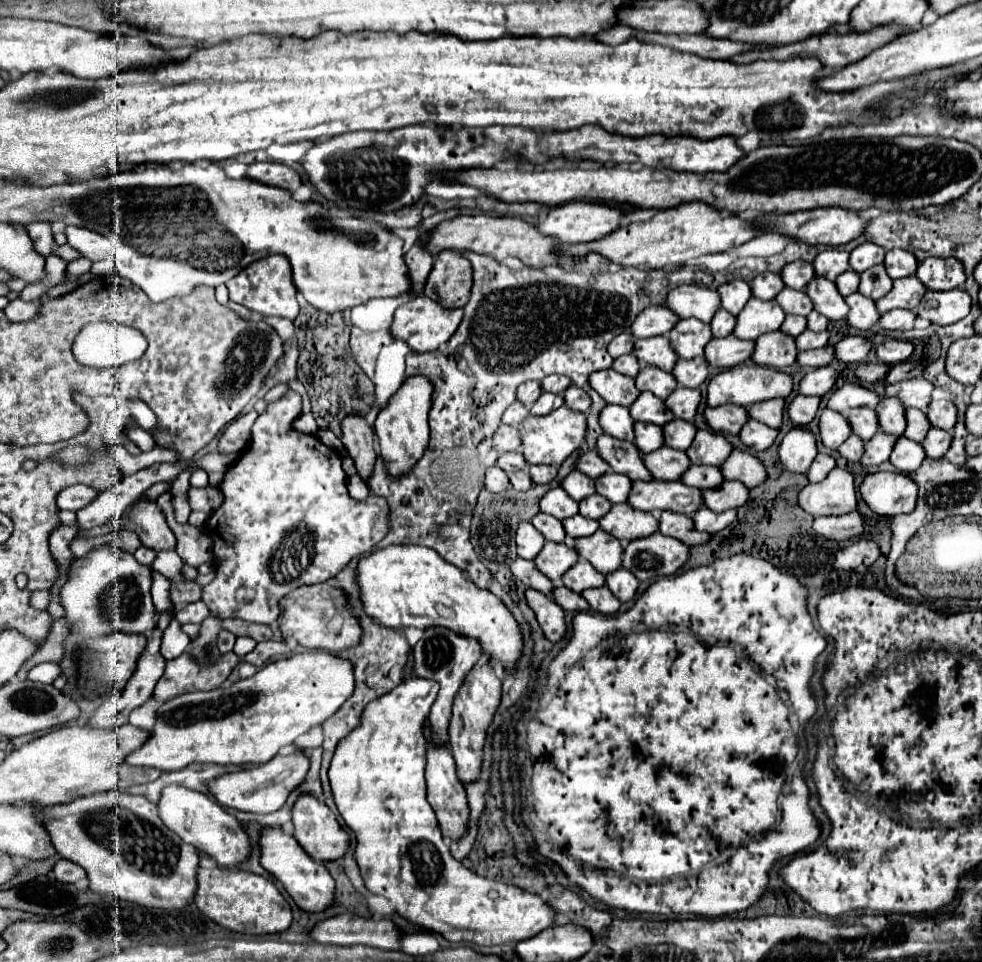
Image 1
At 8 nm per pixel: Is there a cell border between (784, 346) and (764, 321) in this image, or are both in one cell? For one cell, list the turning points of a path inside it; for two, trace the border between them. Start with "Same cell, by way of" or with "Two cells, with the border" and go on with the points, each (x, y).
Two cells, with the border (754, 341), (756, 341), (759, 337), (762, 337), (762, 334), (774, 333), (776, 330), (780, 329)

